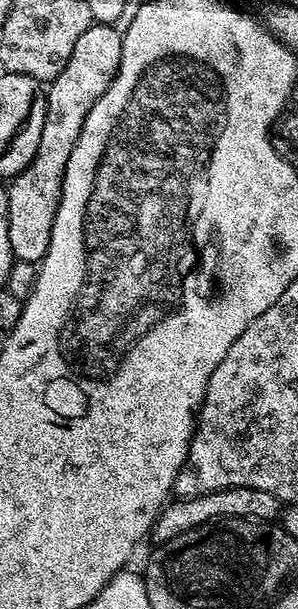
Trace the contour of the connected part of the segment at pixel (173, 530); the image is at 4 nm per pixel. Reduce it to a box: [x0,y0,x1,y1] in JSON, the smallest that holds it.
[150,487,282,546]

